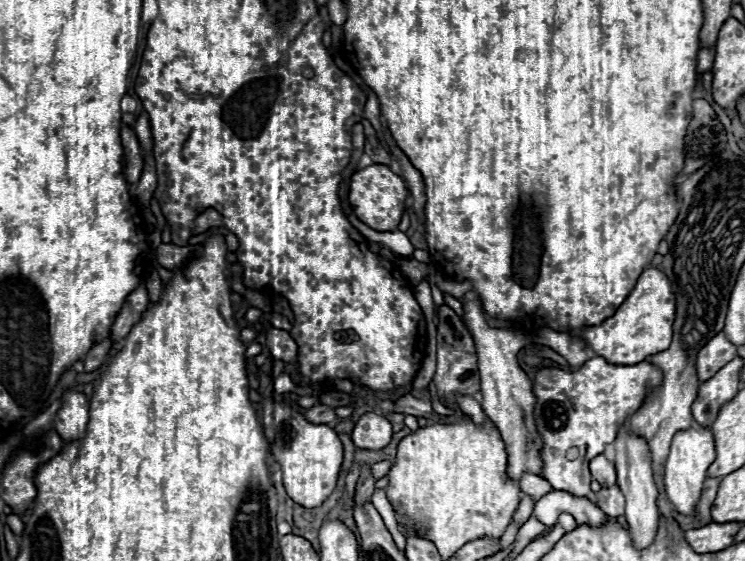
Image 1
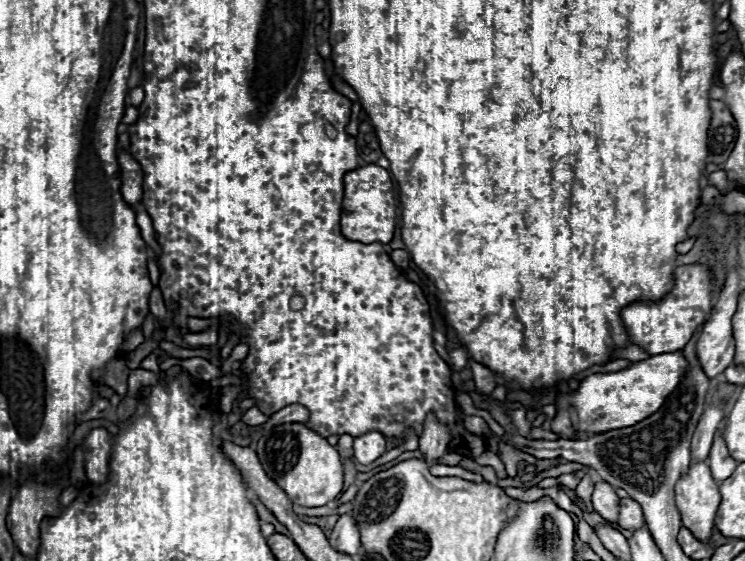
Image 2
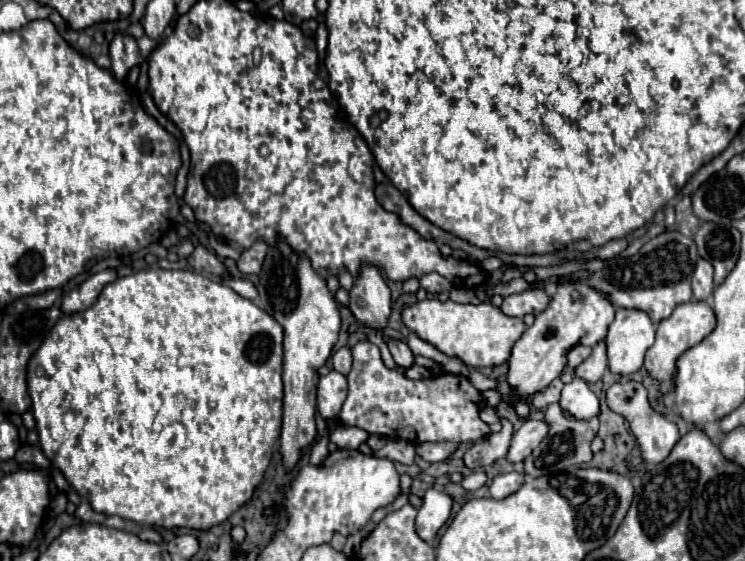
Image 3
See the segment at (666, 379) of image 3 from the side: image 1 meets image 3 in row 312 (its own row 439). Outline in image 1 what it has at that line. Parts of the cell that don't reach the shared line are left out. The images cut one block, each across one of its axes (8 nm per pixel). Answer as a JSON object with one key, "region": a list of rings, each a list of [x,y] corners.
{"region":[[[694,424],[692,428],[674,434],[672,444],[670,444],[670,454],[664,462],[664,490],[666,490],[668,500],[676,506],[680,514],[688,514],[688,516],[694,514],[694,506],[700,500],[702,484],[706,480],[706,470],[710,462],[714,462],[714,458],[716,458],[714,436],[710,428]]]}

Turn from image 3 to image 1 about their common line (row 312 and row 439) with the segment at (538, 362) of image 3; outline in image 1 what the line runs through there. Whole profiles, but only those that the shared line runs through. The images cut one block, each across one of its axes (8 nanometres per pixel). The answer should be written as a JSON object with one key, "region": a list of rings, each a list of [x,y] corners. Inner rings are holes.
{"region":[[[592,358],[574,372],[556,366],[540,368],[534,378],[534,424],[542,438],[542,478],[556,490],[566,490],[574,496],[584,496],[596,502],[596,496],[590,490],[590,460],[614,442],[618,426],[642,406],[646,390],[660,382],[660,370],[646,360],[634,366],[612,366],[604,358]],[[570,448],[578,448],[576,460],[566,458]]]}

